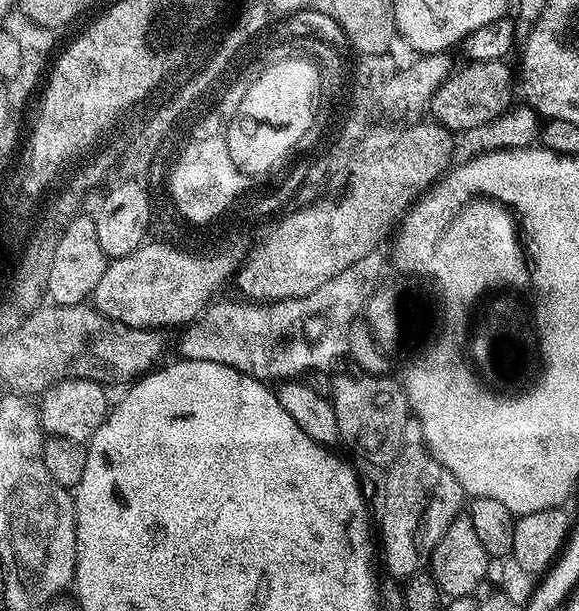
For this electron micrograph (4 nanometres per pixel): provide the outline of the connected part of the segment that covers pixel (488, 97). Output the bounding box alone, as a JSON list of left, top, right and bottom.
[429,60,516,134]

